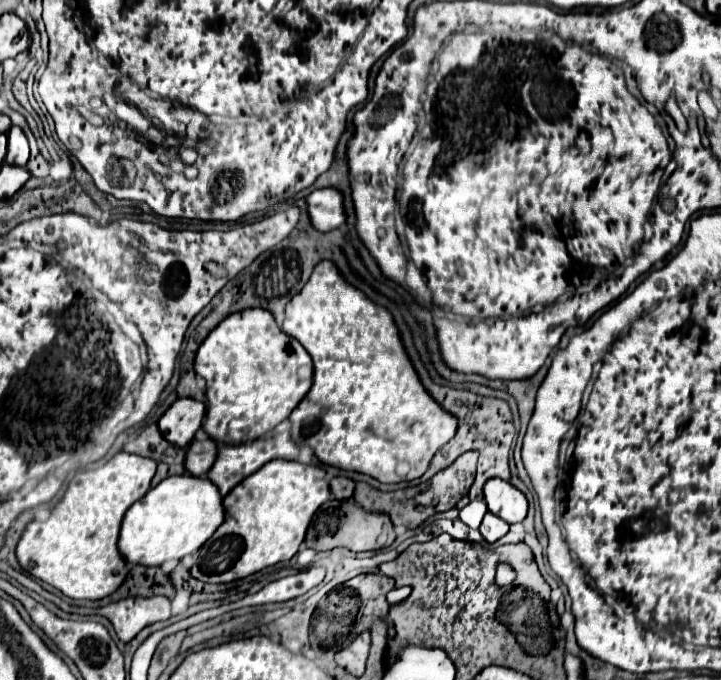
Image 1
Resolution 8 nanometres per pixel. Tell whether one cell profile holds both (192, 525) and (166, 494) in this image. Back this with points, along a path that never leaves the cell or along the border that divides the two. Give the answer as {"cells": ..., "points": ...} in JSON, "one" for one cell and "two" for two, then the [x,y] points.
{"cells":"one","points":[[183,509]]}

